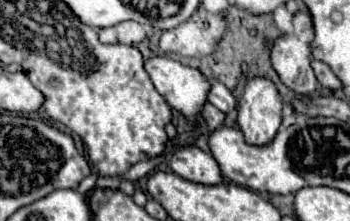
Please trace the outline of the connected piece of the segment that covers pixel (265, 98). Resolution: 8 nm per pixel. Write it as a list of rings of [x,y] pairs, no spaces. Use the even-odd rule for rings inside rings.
[[[250,79],[238,103],[238,125],[248,145],[268,145],[282,123],[282,101],[270,79]]]

